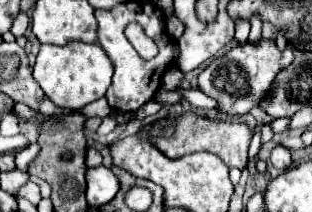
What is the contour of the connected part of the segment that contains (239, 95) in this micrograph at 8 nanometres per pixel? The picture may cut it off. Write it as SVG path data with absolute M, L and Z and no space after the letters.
M260 40L258 46L252 44L238 44L228 54L216 58L200 76L198 86L200 90L216 100L216 110L224 112L234 118L246 116L254 106L260 106L262 98L270 90L276 72L288 67L294 60L294 54L289 47L284 52L276 50L276 44L270 40Z

